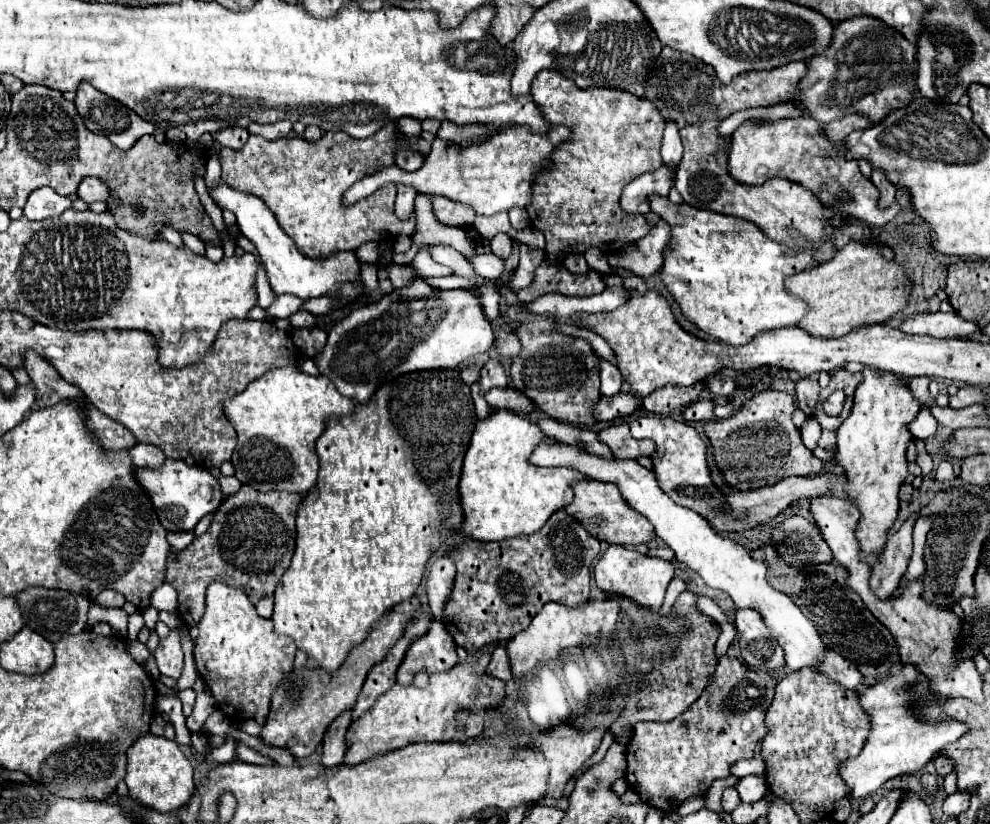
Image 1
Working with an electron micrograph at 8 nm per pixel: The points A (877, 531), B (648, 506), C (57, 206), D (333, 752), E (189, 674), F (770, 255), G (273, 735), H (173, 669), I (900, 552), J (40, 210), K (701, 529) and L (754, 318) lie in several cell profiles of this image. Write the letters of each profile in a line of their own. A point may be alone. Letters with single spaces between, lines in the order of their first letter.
A
B K
C J
D
E
F L
G
H
I

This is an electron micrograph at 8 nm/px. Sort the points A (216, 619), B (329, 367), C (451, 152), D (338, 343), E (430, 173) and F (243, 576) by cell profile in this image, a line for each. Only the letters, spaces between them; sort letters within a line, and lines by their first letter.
A
B D
C E
F

